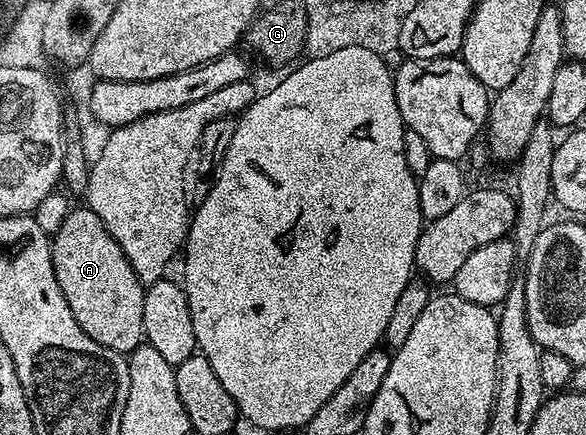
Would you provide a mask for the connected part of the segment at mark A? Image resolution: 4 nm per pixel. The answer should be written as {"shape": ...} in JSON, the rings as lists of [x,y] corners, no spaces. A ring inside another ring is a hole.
{"shape":[[[88,208],[70,209],[68,216],[59,224],[59,228],[51,236],[53,248],[53,267],[55,280],[59,280],[59,288],[63,288],[63,296],[67,296],[67,308],[71,308],[71,316],[79,320],[79,328],[91,336],[91,340],[99,340],[107,348],[117,350],[128,356],[135,347],[142,345],[145,337],[143,328],[143,300],[146,287],[135,276],[135,268],[127,260],[123,248],[107,232],[103,220]]]}

